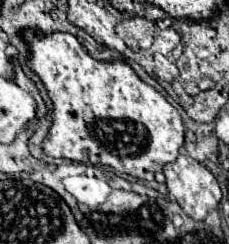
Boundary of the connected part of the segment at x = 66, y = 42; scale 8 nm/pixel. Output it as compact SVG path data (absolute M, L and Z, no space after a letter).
M29 28L21 30L21 38L29 48L27 66L41 78L53 102L51 128L43 138L43 152L47 156L93 164L97 168L111 168L149 182L157 170L177 158L183 146L183 122L179 112L159 90L143 82L123 58L103 62L95 60L85 52L81 42L67 32L41 34L37 28Z

